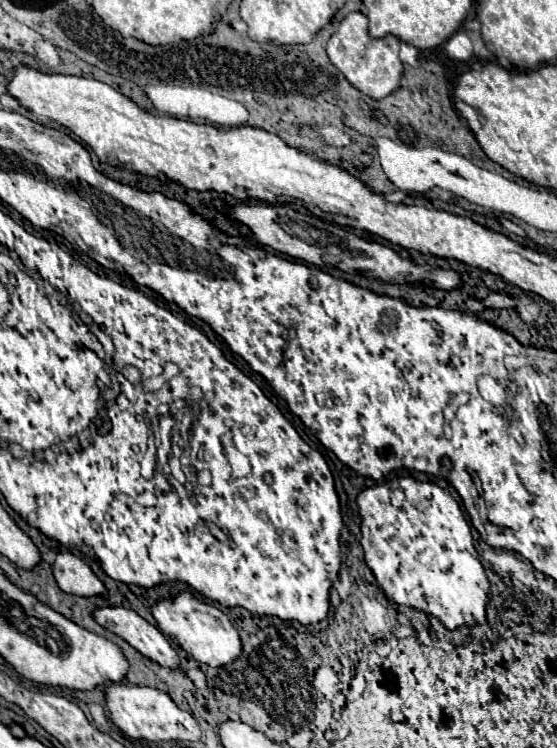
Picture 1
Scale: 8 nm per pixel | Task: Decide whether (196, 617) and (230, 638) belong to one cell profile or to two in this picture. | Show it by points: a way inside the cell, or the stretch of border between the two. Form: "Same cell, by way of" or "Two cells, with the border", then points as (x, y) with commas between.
Same cell, by way of (197, 624)

